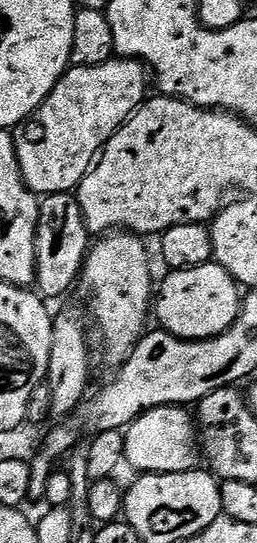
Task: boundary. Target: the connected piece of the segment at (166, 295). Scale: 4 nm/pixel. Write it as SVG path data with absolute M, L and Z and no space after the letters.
M214 261L210 263L206 263L205 265L197 265L196 267L183 267L179 271L171 271L167 273L167 276L163 279L163 284L158 284L157 287L157 298L153 303L153 315L154 318L159 318L158 326L162 328L162 330L167 331L171 335L177 336L177 338L181 339L189 339L189 340L201 340L201 339L211 339L215 338L218 335L225 333L226 330L229 330L230 326L233 325L235 318L238 317L239 309L241 302L241 287L240 284L236 283L235 279L232 277L227 270L220 265L220 263L216 263Z

